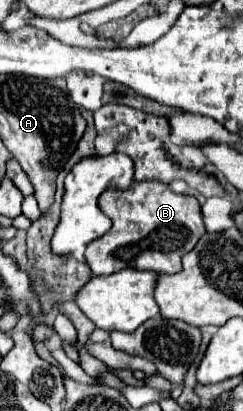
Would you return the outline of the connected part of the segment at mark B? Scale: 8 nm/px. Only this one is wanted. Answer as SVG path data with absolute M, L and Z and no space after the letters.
M143 181L133 183L125 191L105 191L99 197L99 209L113 221L113 227L87 245L85 261L93 275L111 275L121 269L177 273L181 271L181 257L205 233L197 199L177 195L163 183Z

